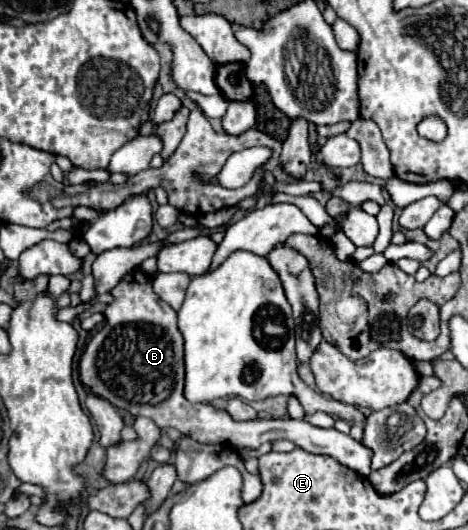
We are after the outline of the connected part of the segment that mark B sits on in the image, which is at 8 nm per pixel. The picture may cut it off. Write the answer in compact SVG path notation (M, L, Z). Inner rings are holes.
M139 269L125 275L111 295L113 301L103 311L105 325L89 339L79 361L81 381L93 393L119 409L127 409L133 417L149 417L159 429L177 429L201 443L229 443L233 451L245 451L257 449L271 439L289 439L309 453L337 459L363 477L371 473L371 449L337 429L321 429L295 419L255 419L239 423L227 411L215 409L209 403L189 403L183 395L185 365L177 311L153 293L151 277Z

